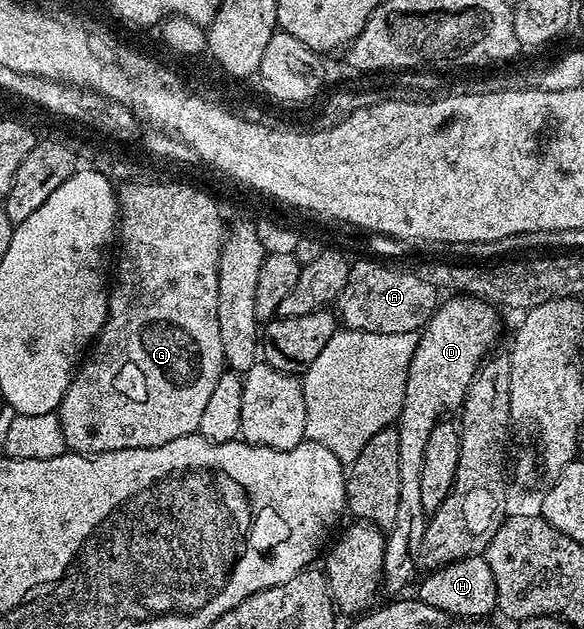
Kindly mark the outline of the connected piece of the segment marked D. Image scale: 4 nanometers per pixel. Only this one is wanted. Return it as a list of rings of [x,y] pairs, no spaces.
[[[451,296],[440,301],[435,308],[435,314],[430,318],[419,334],[419,343],[413,352],[413,360],[409,364],[407,383],[405,384],[405,400],[397,419],[399,431],[399,485],[397,499],[397,520],[393,520],[389,533],[385,538],[383,553],[383,577],[381,579],[382,593],[387,596],[399,596],[411,582],[411,577],[417,574],[415,561],[417,551],[421,548],[421,540],[425,537],[425,528],[429,511],[421,505],[421,464],[425,460],[425,444],[429,441],[429,432],[441,421],[450,410],[458,411],[467,395],[469,384],[480,366],[487,361],[489,355],[496,349],[495,341],[499,338],[499,314],[490,301],[468,296]]]

